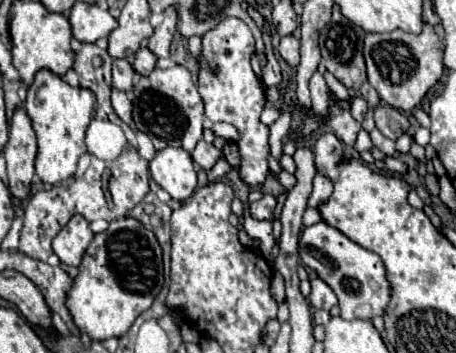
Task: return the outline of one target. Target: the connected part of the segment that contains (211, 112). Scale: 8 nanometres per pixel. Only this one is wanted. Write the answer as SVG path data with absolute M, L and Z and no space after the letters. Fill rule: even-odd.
M238 18L222 20L214 30L206 32L202 38L202 70L198 74L198 90L206 108L206 116L214 122L230 122L238 128L242 138L238 140L242 164L240 176L250 186L260 186L268 174L266 156L268 148L268 126L260 124L260 112L264 108L264 92L258 84L256 74L252 72L250 58L256 52L254 36L250 28ZM214 68L218 70L214 74Z

